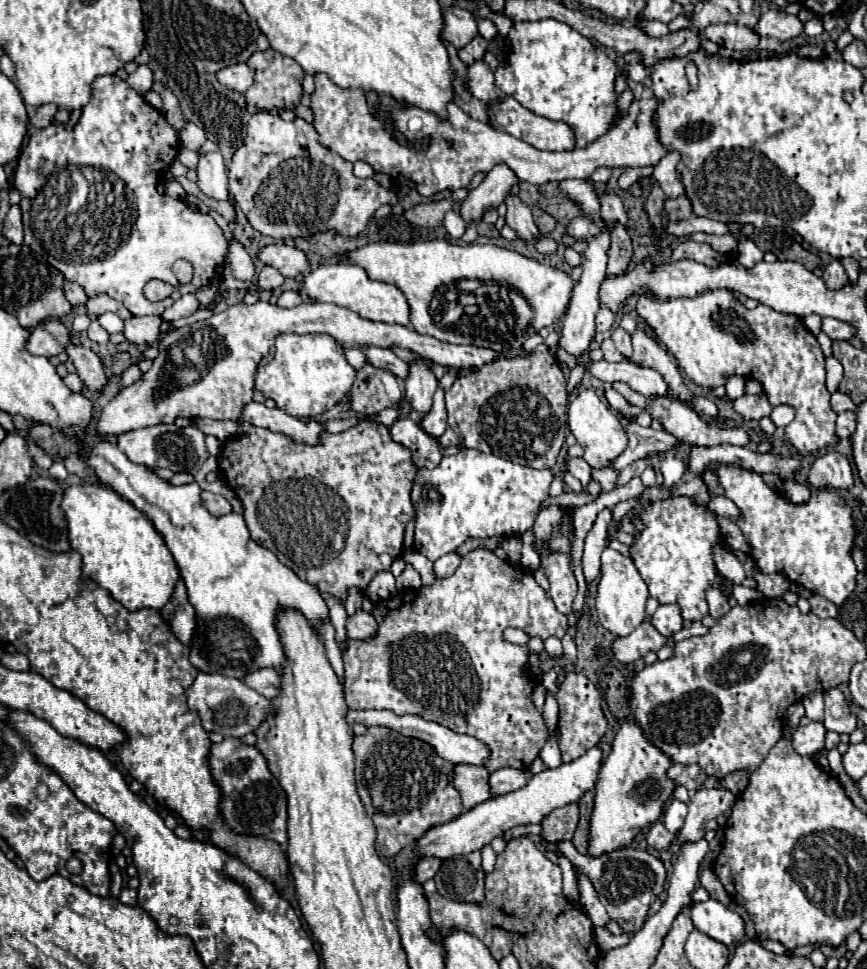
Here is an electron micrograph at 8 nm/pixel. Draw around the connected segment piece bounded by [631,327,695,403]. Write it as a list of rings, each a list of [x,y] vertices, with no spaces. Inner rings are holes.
[[[637,327],[631,337],[633,337],[633,355],[631,355],[631,359],[643,363],[645,367],[651,367],[651,369],[659,371],[671,387],[671,391],[667,393],[669,397],[677,397],[683,403],[689,401],[689,399],[695,399],[695,395],[689,391],[685,381],[681,379],[677,363],[669,357],[669,353],[647,331]]]

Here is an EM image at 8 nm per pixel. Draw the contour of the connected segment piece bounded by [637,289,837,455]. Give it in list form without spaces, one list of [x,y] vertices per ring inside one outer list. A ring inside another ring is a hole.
[[[713,289],[703,291],[697,297],[667,299],[667,301],[657,301],[651,293],[641,293],[637,301],[637,313],[653,327],[657,339],[665,343],[667,351],[671,351],[677,357],[679,367],[697,385],[717,387],[723,385],[727,377],[741,375],[747,379],[757,379],[763,385],[763,391],[769,397],[771,405],[781,403],[793,405],[797,409],[795,421],[791,421],[785,427],[785,435],[801,455],[809,453],[817,455],[819,449],[837,443],[835,435],[837,415],[829,405],[831,395],[825,389],[825,357],[821,353],[817,339],[807,331],[807,327],[799,317],[781,313],[781,325],[773,325],[773,311],[757,311],[757,309],[749,311],[735,299],[733,291],[729,289]]]

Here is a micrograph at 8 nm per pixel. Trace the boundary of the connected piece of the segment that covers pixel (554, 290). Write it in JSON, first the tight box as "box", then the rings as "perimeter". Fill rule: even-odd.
{"box":[345,239,573,343],"perimeter":[[[439,239],[410,243],[377,241],[345,253],[345,259],[365,269],[369,279],[399,287],[409,301],[413,329],[421,335],[431,335],[447,343],[467,343],[467,339],[463,337],[461,331],[439,329],[435,321],[429,317],[429,303],[435,293],[435,281],[459,281],[463,277],[463,279],[479,279],[479,281],[505,281],[511,287],[517,287],[517,291],[527,299],[529,307],[533,309],[531,331],[535,333],[547,325],[553,325],[563,315],[573,291],[573,279],[563,271],[541,265],[533,259],[527,259],[515,251],[497,245],[481,245],[481,243],[457,245]]]}

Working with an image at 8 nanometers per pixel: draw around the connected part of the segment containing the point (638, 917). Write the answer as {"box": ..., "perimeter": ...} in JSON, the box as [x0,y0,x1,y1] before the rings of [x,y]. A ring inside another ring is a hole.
{"box":[557,841,667,933],"perimeter":[[[561,841],[561,843],[557,843],[557,847],[583,875],[587,875],[591,879],[591,883],[599,895],[599,901],[607,909],[607,915],[613,921],[617,921],[625,933],[637,933],[643,929],[643,925],[647,921],[647,911],[649,911],[651,903],[663,891],[665,875],[667,875],[663,863],[655,855],[651,855],[647,851],[637,851],[637,849],[625,847],[625,849],[611,851],[611,853],[599,855],[599,857],[589,857],[589,855],[579,855],[571,841]]]}

